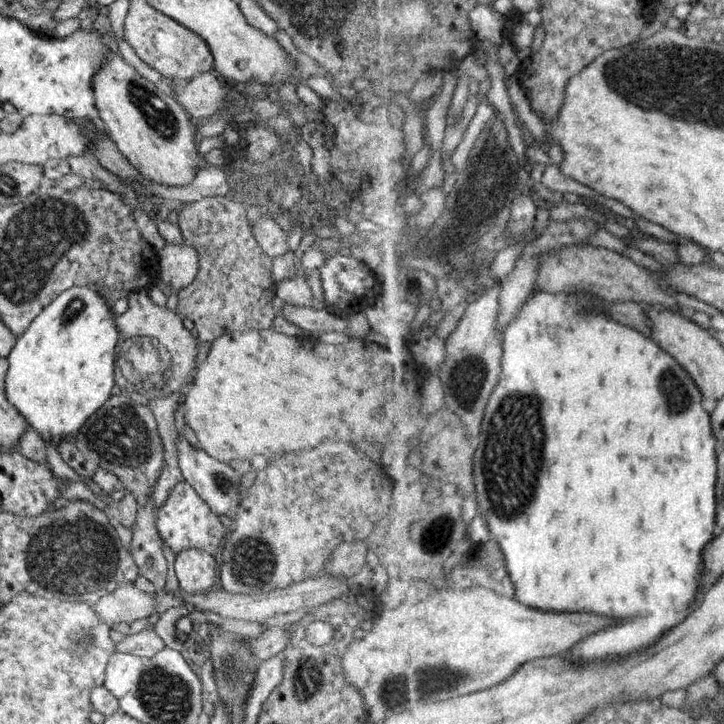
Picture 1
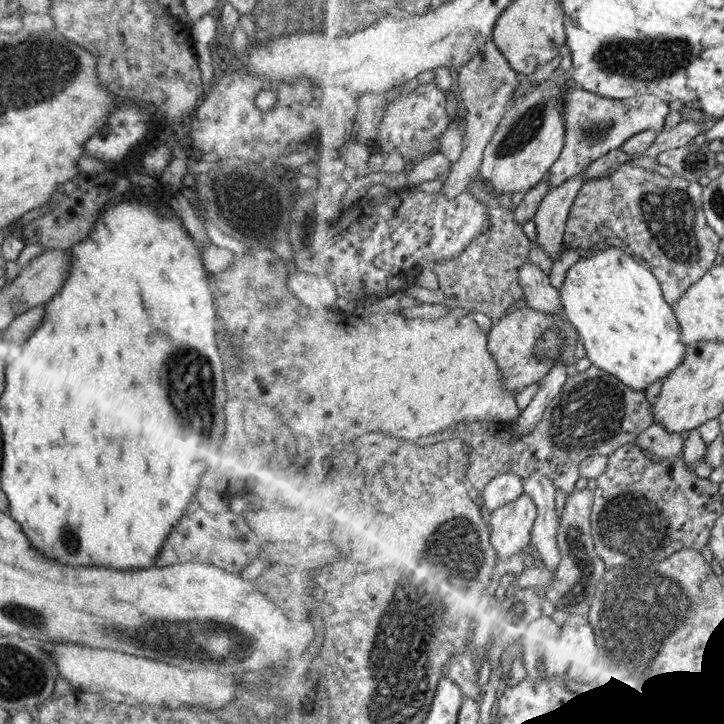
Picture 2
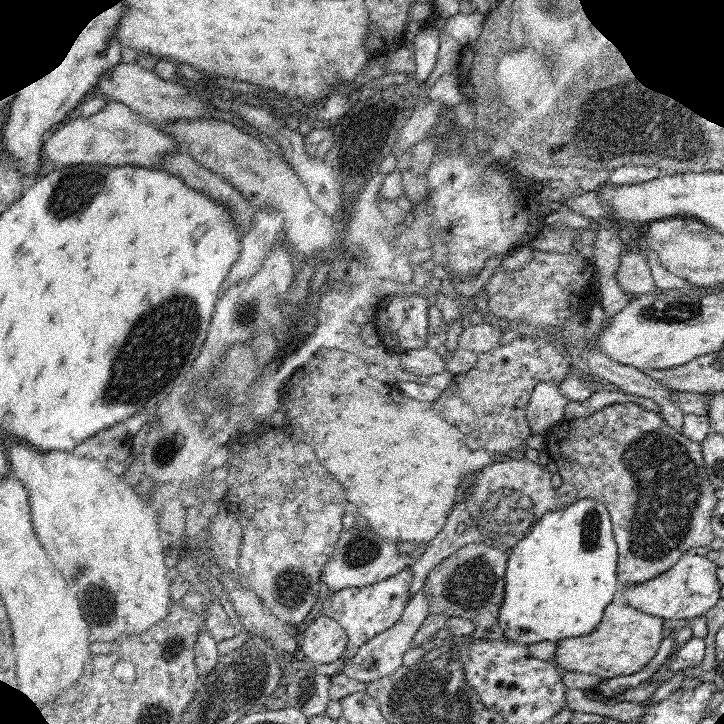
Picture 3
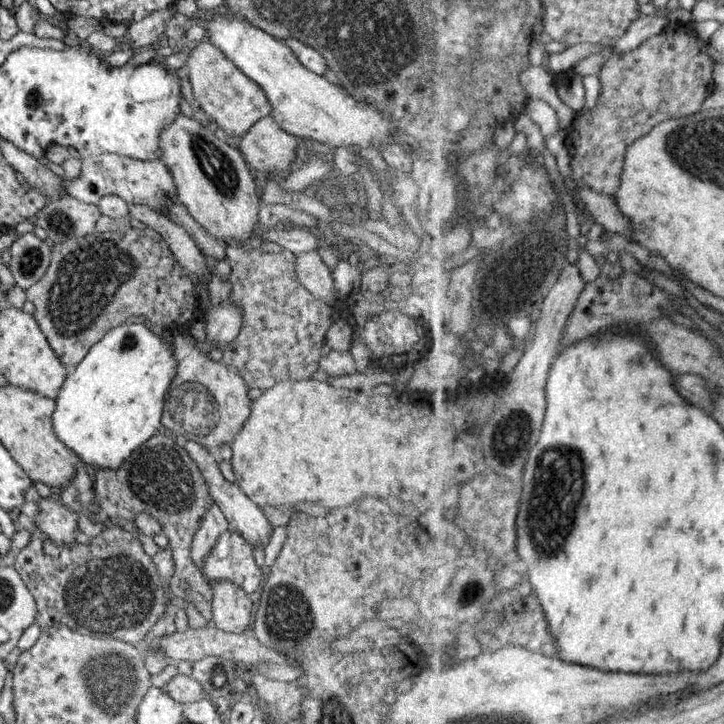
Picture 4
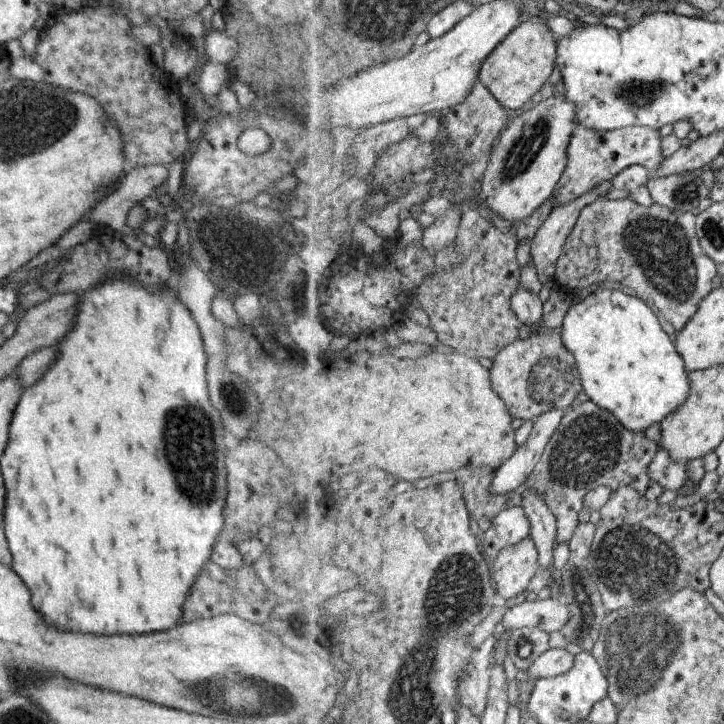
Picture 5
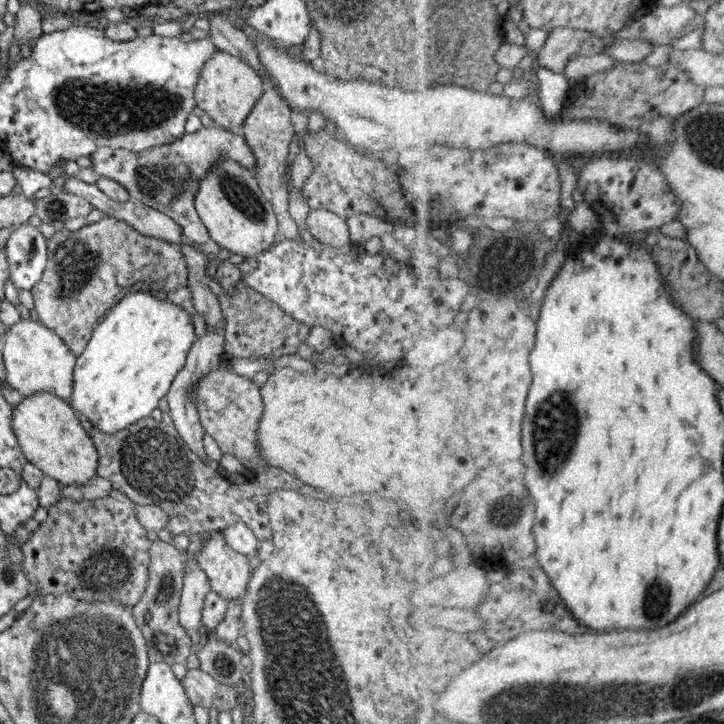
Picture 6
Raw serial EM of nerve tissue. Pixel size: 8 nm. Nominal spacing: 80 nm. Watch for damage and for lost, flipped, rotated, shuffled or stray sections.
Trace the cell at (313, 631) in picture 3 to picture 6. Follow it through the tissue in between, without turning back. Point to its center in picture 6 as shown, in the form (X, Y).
(228, 574)

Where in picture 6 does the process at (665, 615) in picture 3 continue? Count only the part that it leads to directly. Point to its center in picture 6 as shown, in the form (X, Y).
(35, 360)

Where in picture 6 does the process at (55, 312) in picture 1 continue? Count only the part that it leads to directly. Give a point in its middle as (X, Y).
(132, 356)

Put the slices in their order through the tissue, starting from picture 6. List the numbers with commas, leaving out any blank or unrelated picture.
6, 2, 5, 4, 1, 3

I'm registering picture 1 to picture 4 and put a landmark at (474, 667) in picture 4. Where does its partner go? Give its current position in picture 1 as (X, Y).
(445, 610)

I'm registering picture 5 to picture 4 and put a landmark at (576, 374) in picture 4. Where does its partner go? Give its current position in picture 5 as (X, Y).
(174, 342)

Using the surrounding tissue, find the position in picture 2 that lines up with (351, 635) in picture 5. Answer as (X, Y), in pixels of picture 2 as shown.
(338, 586)

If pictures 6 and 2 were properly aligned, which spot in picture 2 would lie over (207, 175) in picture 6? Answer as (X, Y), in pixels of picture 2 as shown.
(541, 124)

